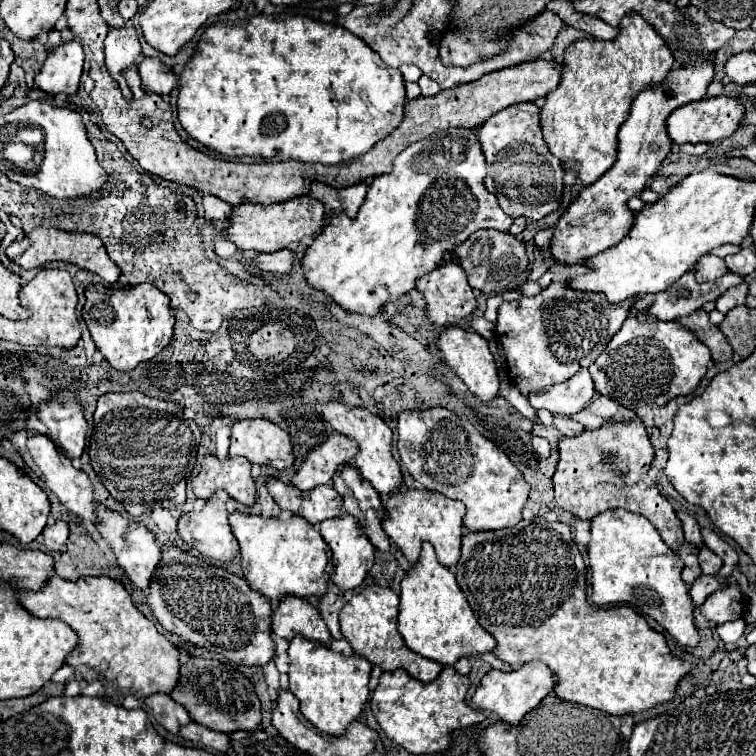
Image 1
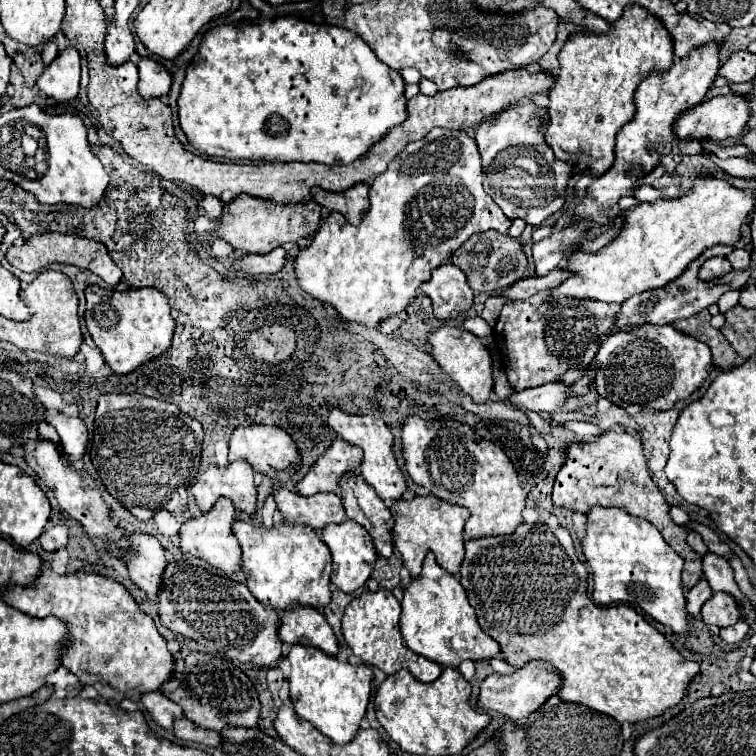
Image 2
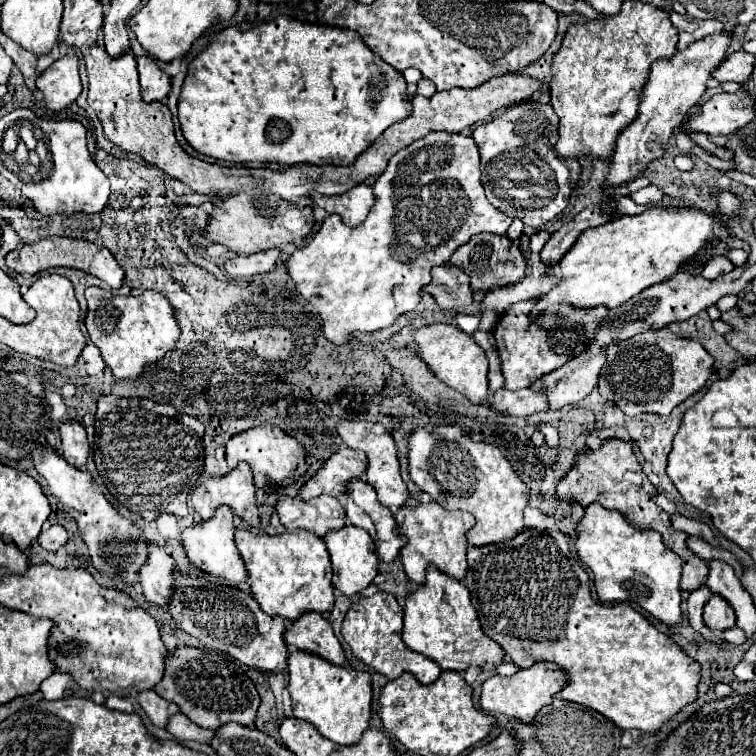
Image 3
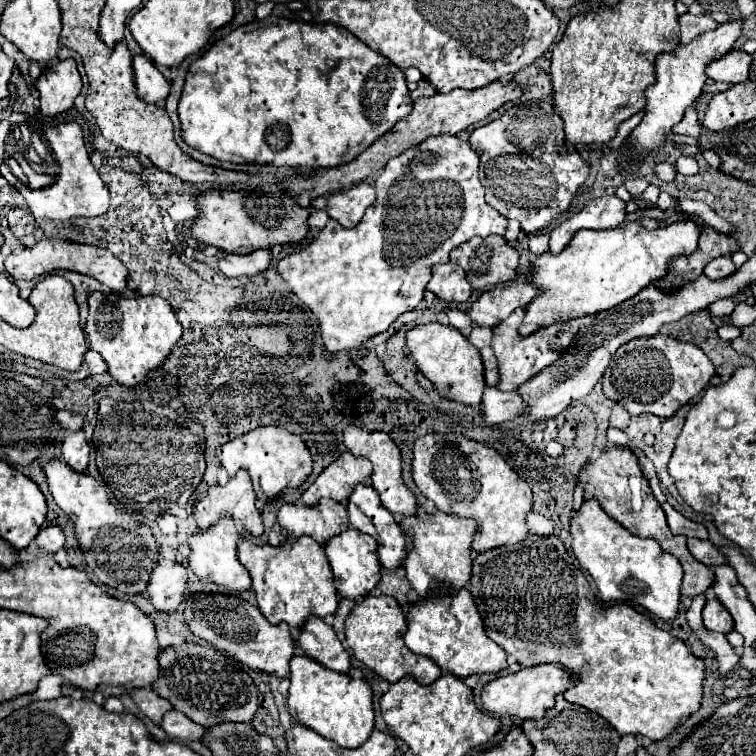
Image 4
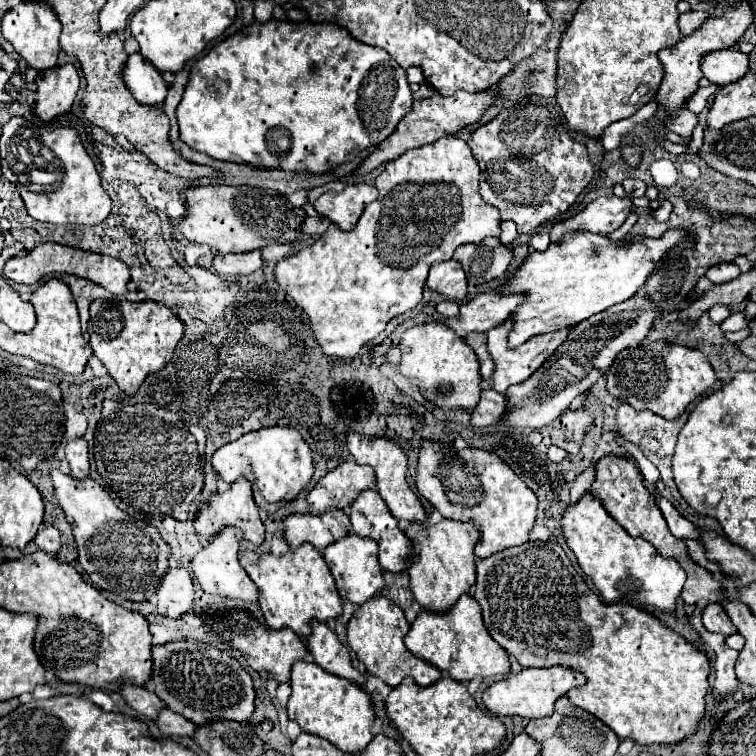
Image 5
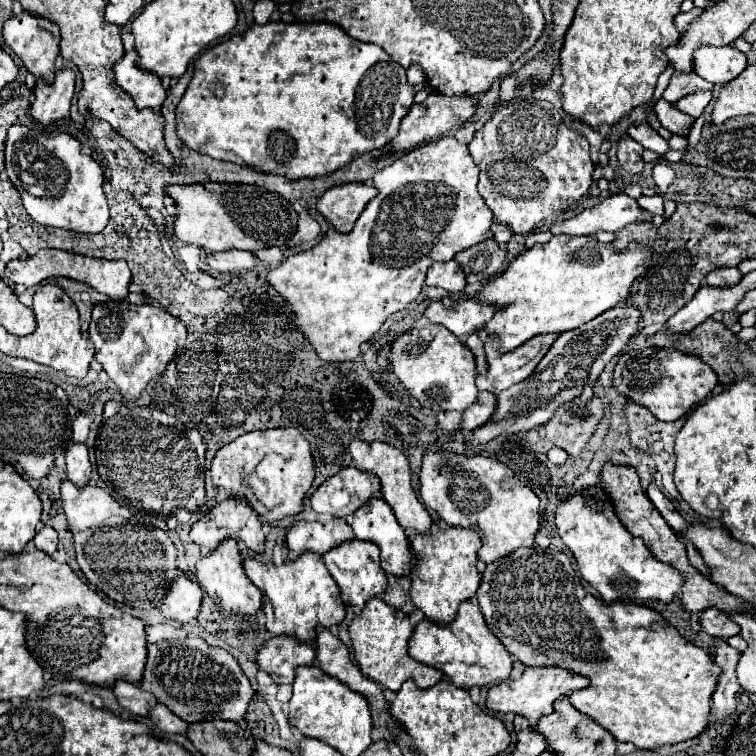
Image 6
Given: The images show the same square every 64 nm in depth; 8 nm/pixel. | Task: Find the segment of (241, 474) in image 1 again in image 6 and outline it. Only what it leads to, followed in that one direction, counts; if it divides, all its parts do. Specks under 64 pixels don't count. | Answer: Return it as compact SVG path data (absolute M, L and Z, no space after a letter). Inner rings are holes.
M230 496L226 500L220 500L214 504L214 508L210 508L204 514L204 522L196 522L192 524L190 536L196 544L202 546L204 552L210 552L212 548L216 548L216 544L220 544L220 540L232 536L232 538L240 538L246 542L246 546L254 552L262 552L264 550L264 532L262 532L262 524L260 518L256 514L256 510L248 504L246 498L242 496Z

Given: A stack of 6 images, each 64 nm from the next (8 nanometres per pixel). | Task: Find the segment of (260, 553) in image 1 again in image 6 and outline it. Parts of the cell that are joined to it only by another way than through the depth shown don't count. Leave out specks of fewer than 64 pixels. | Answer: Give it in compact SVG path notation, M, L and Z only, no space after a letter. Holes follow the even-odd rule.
M304 552L296 560L286 560L282 566L256 558L246 558L242 564L248 578L262 592L266 630L272 636L290 634L296 636L300 642L312 642L316 636L316 626L330 628L332 624L342 622L346 614L344 602L334 578L322 562L322 556L316 556L314 552Z

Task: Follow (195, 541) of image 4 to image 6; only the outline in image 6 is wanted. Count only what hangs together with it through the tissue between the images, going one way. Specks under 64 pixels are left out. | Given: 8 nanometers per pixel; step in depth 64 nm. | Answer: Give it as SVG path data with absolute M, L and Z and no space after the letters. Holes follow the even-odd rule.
M232 538L222 540L210 554L202 556L196 562L196 580L202 586L202 590L210 598L216 600L216 604L222 604L224 612L242 612L242 614L254 616L260 610L260 604L262 604L260 592L254 588L254 584L244 574L242 560L240 560L240 548L236 540Z

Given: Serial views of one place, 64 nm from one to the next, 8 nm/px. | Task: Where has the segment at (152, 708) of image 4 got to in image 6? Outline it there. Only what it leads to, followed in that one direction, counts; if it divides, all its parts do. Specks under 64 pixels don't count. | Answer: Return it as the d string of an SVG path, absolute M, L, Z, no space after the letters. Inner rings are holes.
M122 680L114 684L114 694L116 694L116 698L118 698L122 708L126 708L128 712L138 714L138 716L148 716L152 706L158 704L156 696L152 696L150 692L144 692L136 684L122 682Z

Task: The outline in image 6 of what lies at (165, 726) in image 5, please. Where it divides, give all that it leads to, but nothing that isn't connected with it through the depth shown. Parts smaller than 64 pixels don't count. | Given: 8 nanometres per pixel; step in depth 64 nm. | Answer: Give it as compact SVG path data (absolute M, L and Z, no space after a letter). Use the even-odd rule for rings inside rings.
M156 704L152 708L150 718L162 732L168 732L168 734L186 734L186 730L188 730L188 722L180 720L174 712L164 708L164 704Z

